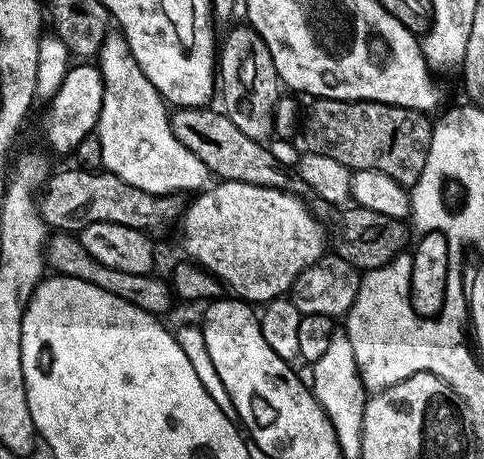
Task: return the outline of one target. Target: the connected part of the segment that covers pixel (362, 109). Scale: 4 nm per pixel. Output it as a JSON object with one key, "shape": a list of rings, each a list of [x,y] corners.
{"shape":[[[317,98],[310,104],[301,118],[302,145],[310,153],[333,156],[337,164],[345,164],[352,172],[373,169],[385,173],[406,188],[421,176],[433,123],[424,111],[384,102],[346,102],[336,98]]]}

